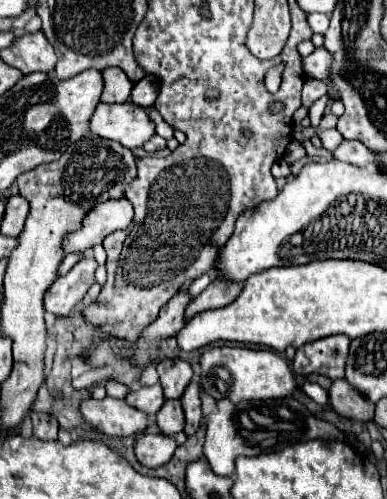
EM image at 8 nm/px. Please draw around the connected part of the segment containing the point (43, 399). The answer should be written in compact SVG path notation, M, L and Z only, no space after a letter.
M44 383L38 392L38 397L33 404L33 411L49 413L52 406L52 396L50 395L47 385Z

